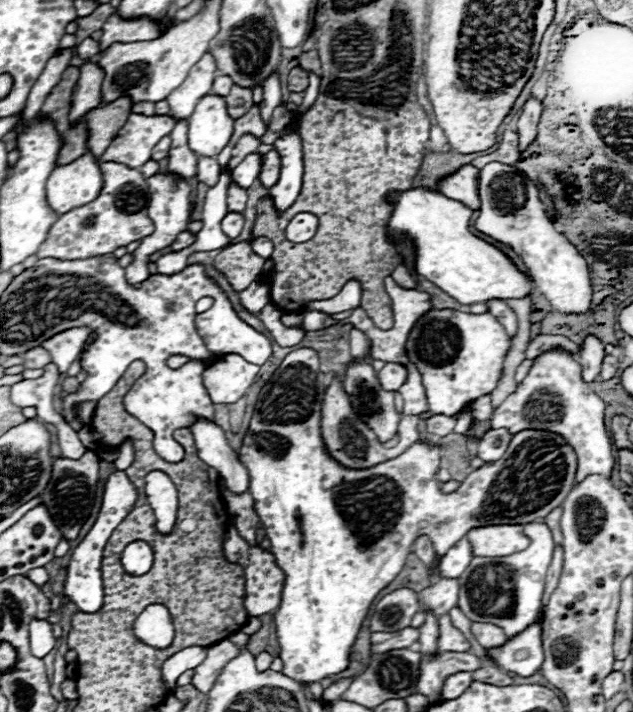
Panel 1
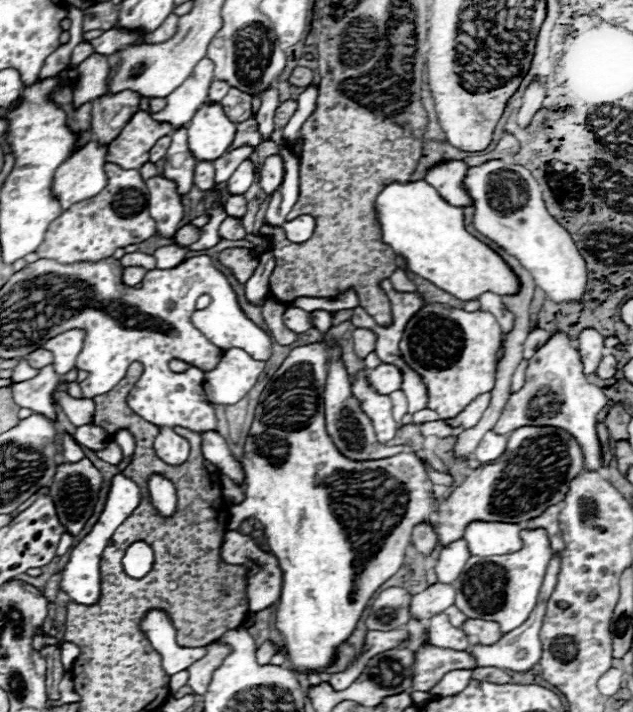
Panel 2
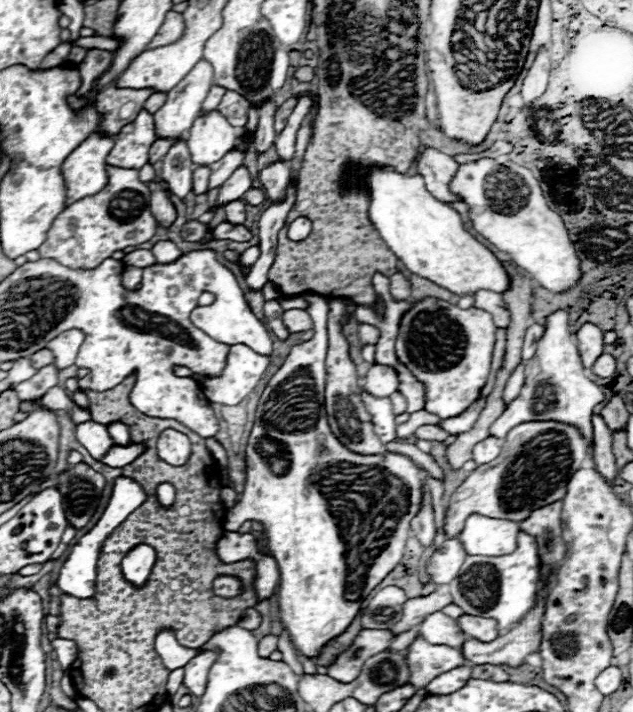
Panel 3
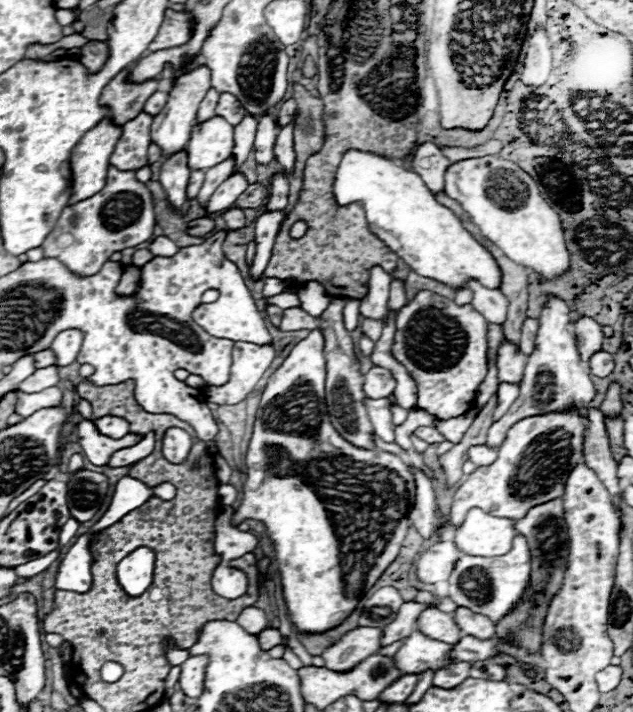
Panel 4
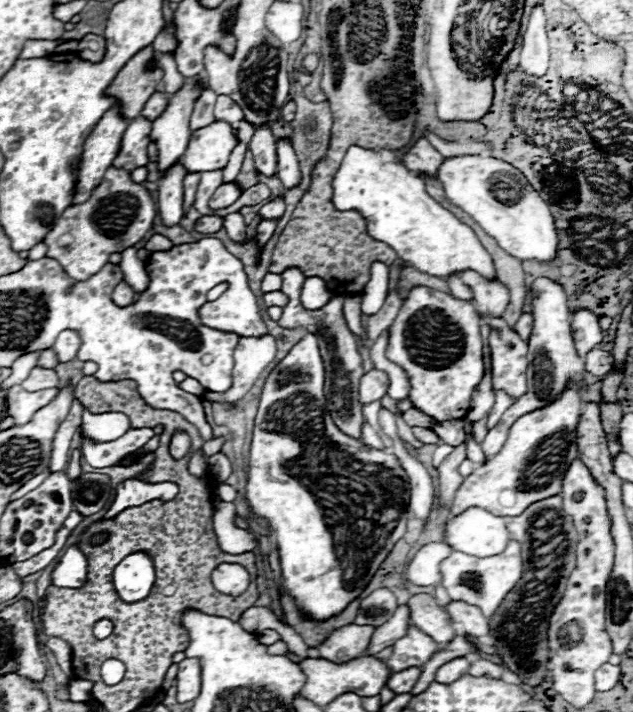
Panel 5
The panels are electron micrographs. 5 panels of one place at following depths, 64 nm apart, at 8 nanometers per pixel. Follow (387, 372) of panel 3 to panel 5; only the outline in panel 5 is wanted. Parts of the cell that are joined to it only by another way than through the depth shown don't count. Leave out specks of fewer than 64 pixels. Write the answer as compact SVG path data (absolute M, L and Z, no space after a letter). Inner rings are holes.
M370 370L360 380L360 404L370 404L380 400L388 392L388 376L380 370Z

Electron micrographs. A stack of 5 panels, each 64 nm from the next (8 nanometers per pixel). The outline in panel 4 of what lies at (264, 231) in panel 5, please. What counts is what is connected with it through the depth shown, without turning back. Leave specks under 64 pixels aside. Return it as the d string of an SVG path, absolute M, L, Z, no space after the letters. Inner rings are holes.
M264 212L256 220L256 260L250 268L252 278L258 278L264 274L264 270L270 262L272 248L274 248L282 220L284 220L282 212Z

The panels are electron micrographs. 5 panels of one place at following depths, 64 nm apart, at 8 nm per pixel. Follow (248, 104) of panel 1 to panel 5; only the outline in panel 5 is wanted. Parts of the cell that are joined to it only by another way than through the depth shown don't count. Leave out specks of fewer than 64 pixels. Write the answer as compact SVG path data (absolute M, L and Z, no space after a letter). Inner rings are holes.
M218 96L216 108L214 108L214 116L216 116L218 120L226 120L226 122L230 122L230 124L240 122L240 120L244 118L242 108L238 108L238 104L234 104L234 100L228 98L228 96Z

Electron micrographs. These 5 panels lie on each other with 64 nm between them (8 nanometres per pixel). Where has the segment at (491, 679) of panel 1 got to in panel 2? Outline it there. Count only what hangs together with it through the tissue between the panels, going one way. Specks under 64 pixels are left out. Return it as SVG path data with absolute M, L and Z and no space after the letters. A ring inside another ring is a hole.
M478 666L472 670L472 678L478 680L486 680L486 682L496 682L496 684L508 684L512 682L512 678L500 670L500 668L490 668L490 666Z

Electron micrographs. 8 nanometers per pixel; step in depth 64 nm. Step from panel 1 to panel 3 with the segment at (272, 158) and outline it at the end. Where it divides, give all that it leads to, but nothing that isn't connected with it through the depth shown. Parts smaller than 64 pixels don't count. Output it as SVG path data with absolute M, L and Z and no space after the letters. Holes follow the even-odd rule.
M274 162L268 168L264 168L260 172L260 182L262 188L266 190L266 198L276 202L276 200L284 200L286 198L286 188L290 184L290 170L288 170L288 162Z

